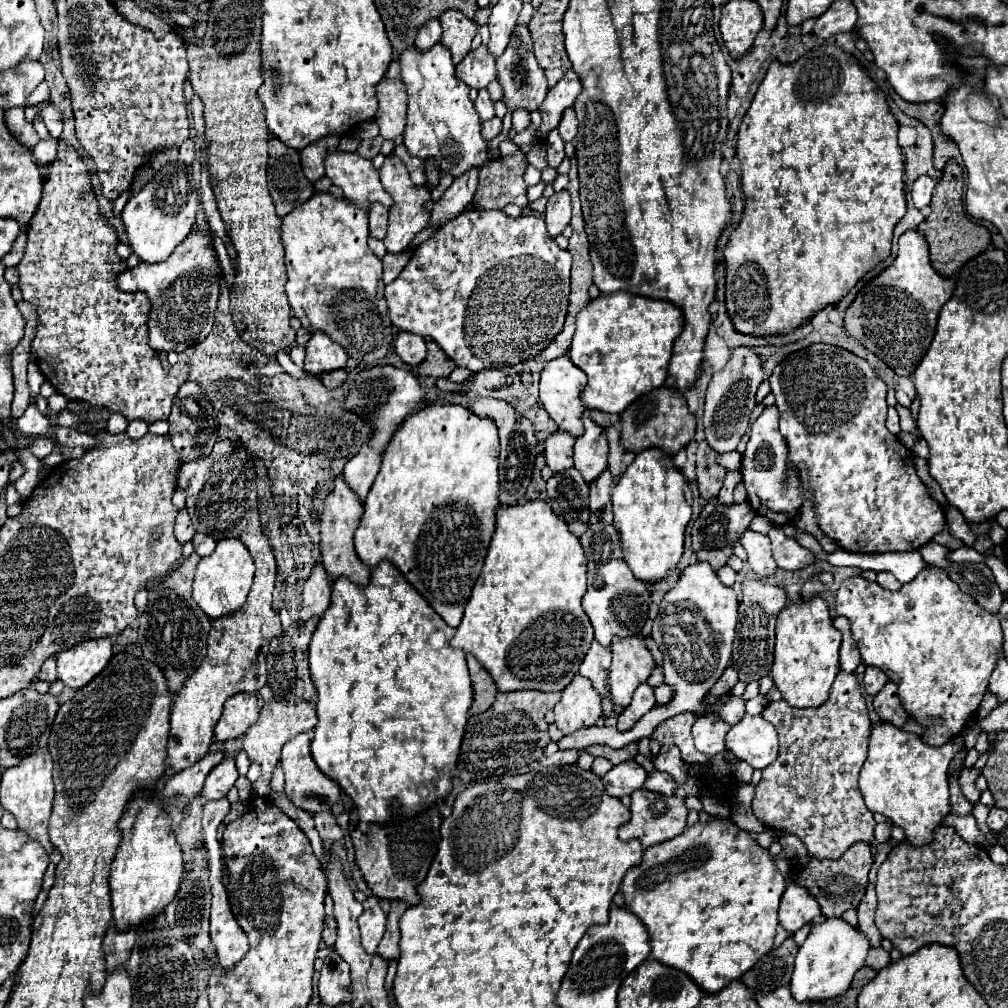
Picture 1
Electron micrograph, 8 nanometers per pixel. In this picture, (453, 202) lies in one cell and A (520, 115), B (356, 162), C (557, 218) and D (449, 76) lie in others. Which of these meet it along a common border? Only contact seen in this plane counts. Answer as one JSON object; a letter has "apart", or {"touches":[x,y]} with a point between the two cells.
{"A":"apart","B":"apart","C":"apart","D":{"touches":[468,169]}}

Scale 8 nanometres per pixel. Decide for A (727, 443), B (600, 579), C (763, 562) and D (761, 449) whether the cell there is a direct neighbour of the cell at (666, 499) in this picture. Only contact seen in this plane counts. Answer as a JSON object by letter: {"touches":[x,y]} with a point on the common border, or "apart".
{"A":"apart","B":{"touches":[625,561]},"C":"apart","D":"apart"}

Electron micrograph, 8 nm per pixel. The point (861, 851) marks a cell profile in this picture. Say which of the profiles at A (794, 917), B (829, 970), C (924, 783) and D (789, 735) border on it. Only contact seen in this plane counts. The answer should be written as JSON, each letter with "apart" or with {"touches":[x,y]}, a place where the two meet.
{"A":{"touches":[809,893]},"B":{"touches":[834,916]},"C":"apart","D":{"touches":[842,853]}}

